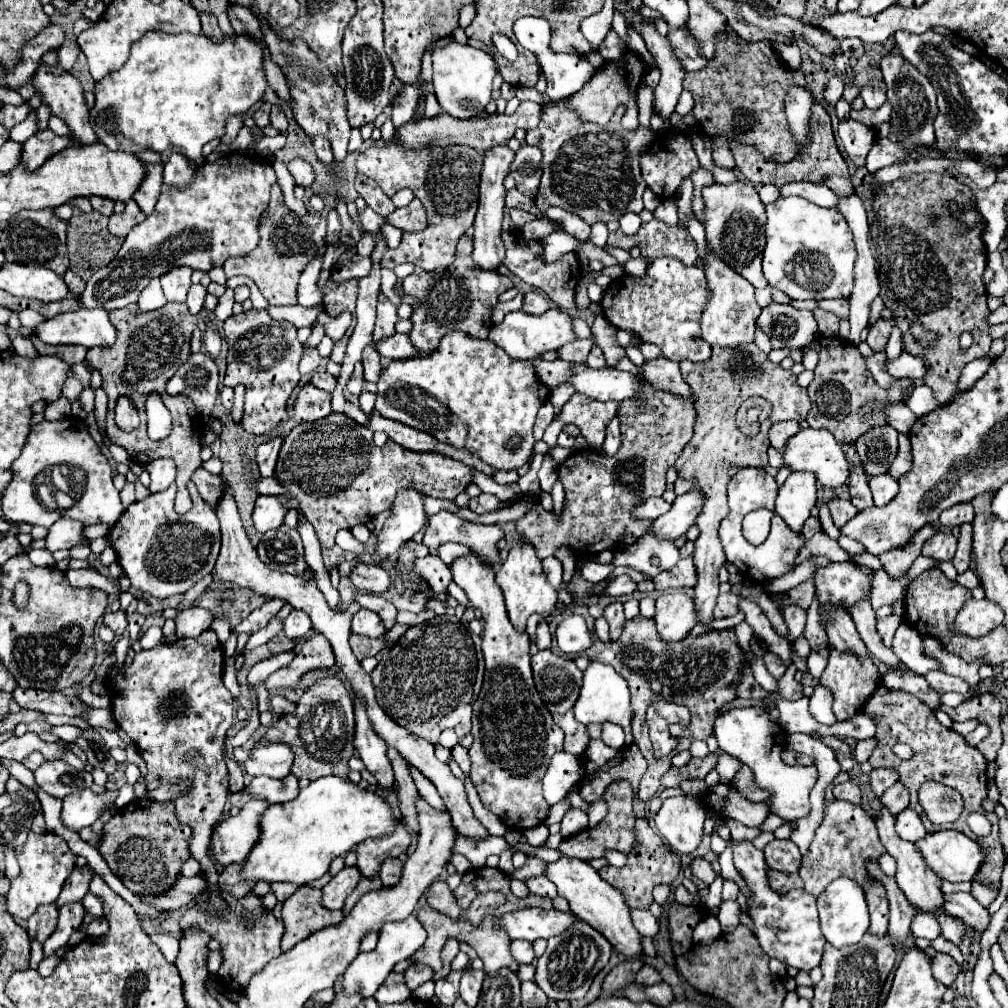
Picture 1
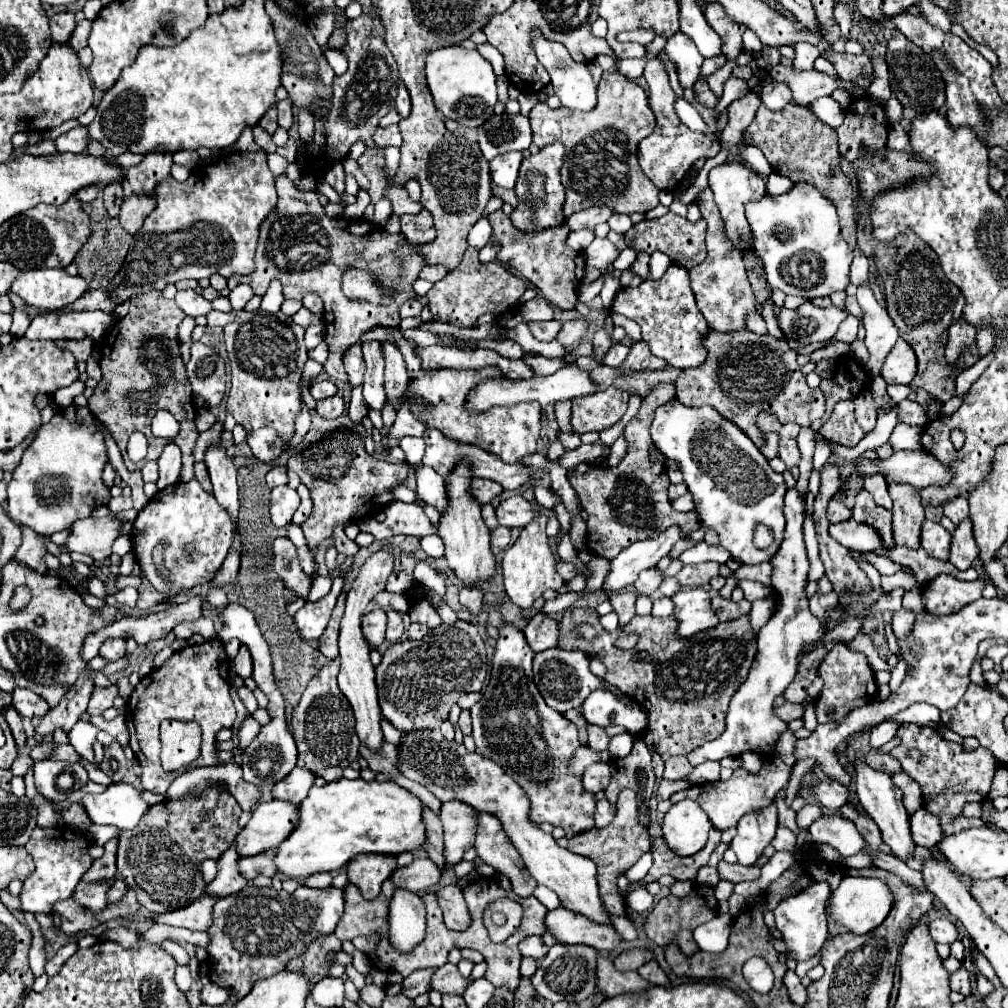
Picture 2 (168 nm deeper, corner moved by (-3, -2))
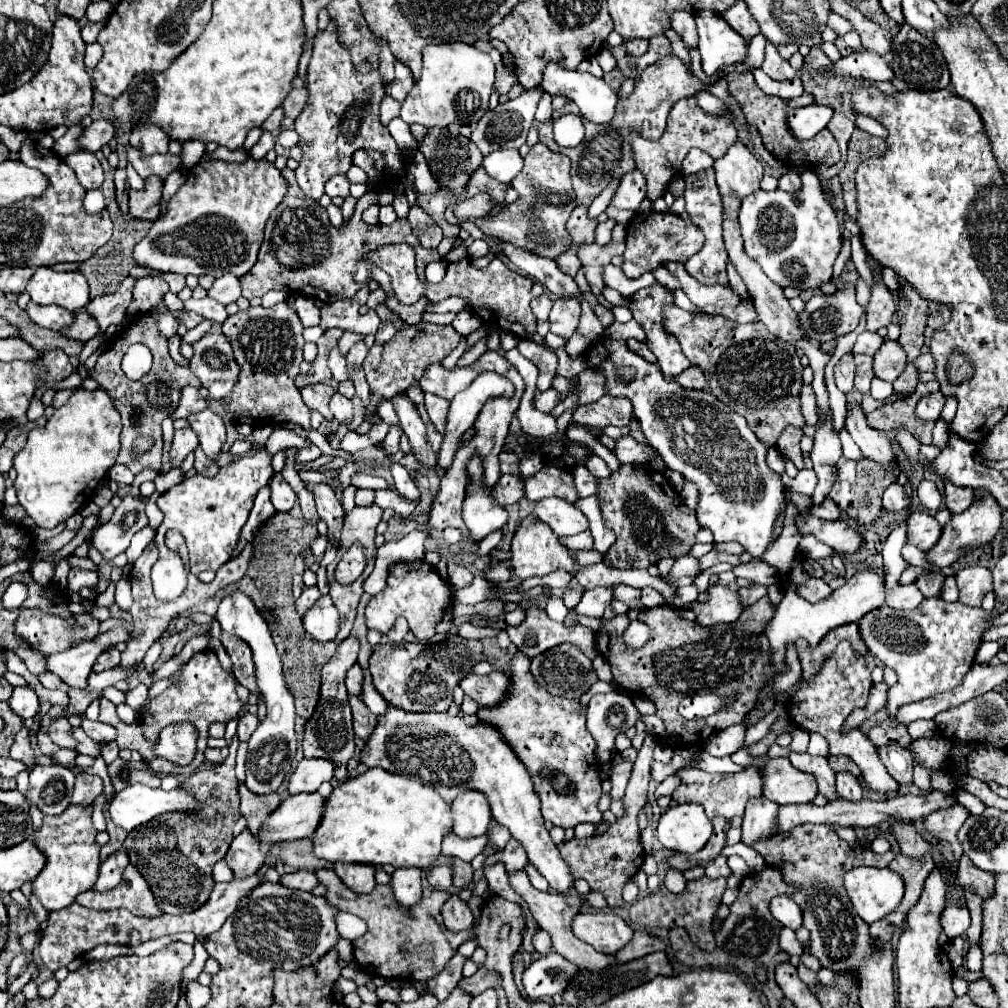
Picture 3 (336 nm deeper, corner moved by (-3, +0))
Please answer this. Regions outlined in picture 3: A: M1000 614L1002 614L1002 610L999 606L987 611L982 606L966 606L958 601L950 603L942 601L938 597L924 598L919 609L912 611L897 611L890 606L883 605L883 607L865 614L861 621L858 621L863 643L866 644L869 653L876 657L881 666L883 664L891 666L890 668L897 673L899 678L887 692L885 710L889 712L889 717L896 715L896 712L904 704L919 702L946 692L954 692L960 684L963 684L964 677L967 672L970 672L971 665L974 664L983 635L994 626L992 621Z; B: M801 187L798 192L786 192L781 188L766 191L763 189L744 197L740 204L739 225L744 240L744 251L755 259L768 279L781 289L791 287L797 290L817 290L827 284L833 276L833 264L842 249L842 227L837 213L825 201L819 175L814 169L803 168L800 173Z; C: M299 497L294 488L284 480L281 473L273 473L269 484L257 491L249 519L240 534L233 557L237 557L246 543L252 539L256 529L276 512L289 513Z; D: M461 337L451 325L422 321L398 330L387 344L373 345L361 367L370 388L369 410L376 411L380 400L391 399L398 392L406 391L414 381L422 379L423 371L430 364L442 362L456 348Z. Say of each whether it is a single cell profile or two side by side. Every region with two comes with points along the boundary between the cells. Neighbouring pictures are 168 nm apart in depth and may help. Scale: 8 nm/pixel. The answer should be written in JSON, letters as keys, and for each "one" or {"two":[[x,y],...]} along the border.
{"A":"one","B":"one","C":{"two":[[269,484],[270,502],[276,511]]},"D":"one"}

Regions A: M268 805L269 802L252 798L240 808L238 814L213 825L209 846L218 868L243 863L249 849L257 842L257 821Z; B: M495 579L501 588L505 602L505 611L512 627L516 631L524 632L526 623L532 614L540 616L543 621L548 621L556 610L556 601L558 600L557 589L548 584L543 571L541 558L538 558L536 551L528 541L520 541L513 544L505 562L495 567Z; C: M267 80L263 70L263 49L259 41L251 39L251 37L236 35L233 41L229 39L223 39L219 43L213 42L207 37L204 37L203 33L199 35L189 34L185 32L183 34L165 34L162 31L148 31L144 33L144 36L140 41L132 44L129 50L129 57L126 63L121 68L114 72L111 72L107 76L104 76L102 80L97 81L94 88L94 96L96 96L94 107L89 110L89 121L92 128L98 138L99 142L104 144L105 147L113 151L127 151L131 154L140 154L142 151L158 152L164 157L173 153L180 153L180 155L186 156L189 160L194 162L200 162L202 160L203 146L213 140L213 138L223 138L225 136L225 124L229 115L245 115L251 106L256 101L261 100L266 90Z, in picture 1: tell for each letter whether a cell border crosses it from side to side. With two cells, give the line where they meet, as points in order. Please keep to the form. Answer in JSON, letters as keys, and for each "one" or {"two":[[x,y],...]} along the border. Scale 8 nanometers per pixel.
{"A":"one","B":"one","C":"one"}

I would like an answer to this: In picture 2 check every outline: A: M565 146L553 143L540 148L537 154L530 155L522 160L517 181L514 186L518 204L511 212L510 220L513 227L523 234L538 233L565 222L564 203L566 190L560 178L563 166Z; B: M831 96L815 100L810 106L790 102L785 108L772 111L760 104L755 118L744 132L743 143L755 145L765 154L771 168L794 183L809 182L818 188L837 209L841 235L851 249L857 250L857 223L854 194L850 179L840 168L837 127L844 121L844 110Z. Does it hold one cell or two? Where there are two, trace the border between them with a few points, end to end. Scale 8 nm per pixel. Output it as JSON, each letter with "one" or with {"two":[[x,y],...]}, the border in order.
{"A":"one","B":{"two":[[808,106],[808,109],[814,115],[835,129]]}}

